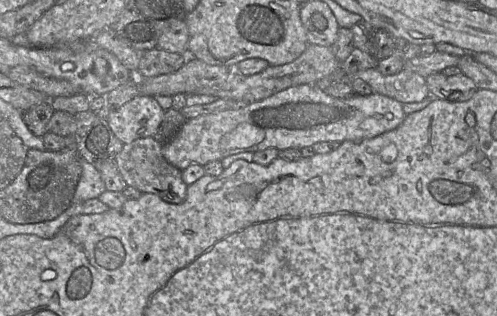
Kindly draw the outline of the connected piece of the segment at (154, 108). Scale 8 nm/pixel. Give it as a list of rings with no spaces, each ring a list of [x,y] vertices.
[[[138,94],[106,117],[114,135],[124,144],[152,137],[160,126],[165,110],[153,96]]]

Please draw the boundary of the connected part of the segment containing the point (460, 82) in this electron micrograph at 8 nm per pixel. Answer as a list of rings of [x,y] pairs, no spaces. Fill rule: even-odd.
[[[434,73],[425,77],[430,96],[444,101],[466,101],[478,90],[475,83],[463,74],[444,76]]]

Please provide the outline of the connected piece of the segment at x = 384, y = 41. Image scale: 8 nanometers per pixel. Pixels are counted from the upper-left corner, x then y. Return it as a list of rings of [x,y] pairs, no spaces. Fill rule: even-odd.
[[[363,19],[355,23],[350,30],[354,47],[362,52],[377,60],[394,55],[393,36],[386,30],[374,28]]]

